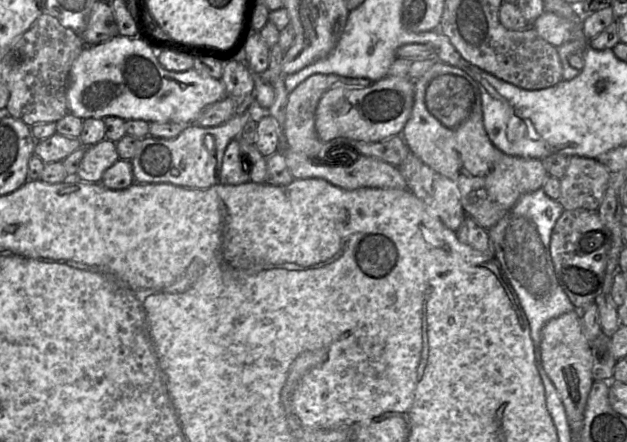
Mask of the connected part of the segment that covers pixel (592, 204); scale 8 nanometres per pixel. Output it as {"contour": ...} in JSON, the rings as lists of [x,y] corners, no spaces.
{"contour":[[[571,156],[566,172],[560,179],[559,203],[564,210],[597,211],[610,174],[597,159]]]}

